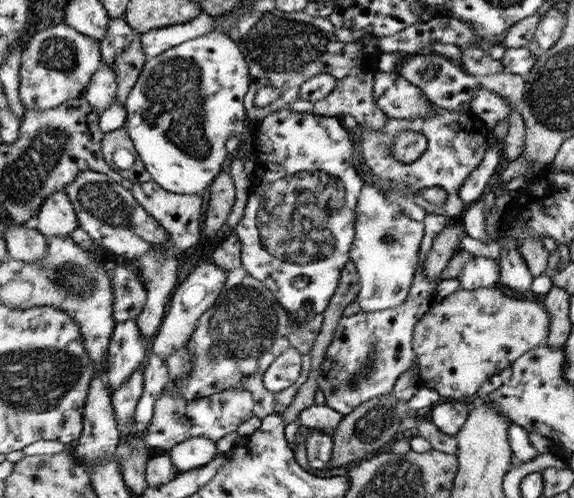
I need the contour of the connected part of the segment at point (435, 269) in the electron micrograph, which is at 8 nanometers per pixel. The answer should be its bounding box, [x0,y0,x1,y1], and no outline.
[423,222,466,278]

